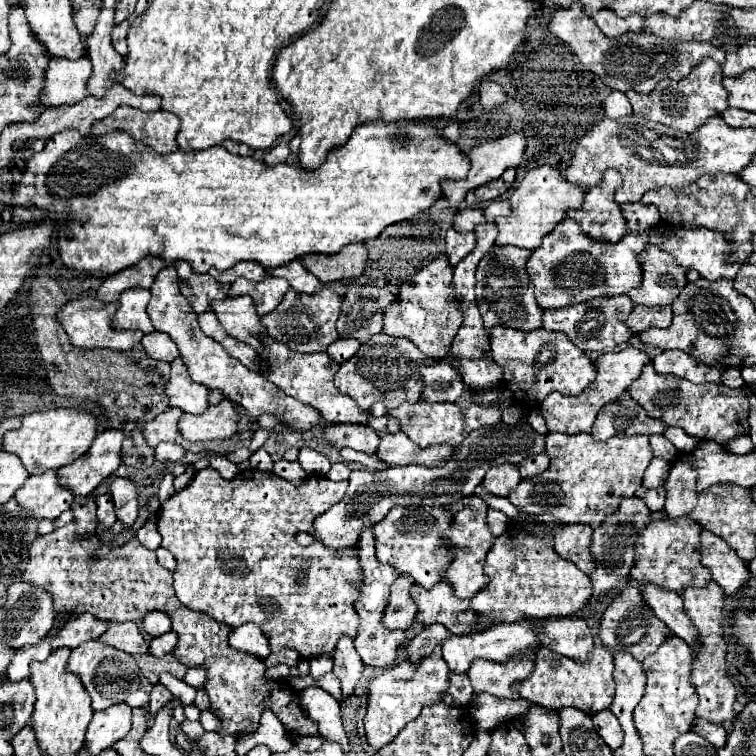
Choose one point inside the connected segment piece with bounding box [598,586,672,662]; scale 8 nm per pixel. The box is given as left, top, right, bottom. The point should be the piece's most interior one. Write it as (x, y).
(628, 624)

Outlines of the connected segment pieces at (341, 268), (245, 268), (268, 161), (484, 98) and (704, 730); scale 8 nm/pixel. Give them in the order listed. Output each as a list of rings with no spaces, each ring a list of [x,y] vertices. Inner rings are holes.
[[[352,244],[344,246],[338,254],[328,258],[326,254],[308,254],[308,258],[300,260],[306,270],[310,270],[320,282],[336,282],[344,278],[358,278],[362,276],[366,262],[368,262],[368,250],[364,244]]]
[[[240,262],[230,272],[232,272],[232,276],[242,276],[250,282],[260,282],[262,278],[268,276],[268,272],[262,266],[256,266],[254,262]]]
[[[276,144],[274,148],[266,150],[266,154],[264,154],[264,164],[266,164],[266,166],[276,166],[276,164],[284,162],[284,160],[288,158],[288,154],[290,154],[288,144]]]
[[[482,82],[478,88],[478,96],[480,96],[480,104],[486,110],[490,110],[490,108],[494,108],[506,100],[506,92],[494,82]]]
[[[696,718],[692,722],[692,728],[690,730],[696,732],[696,734],[700,734],[700,736],[704,736],[714,748],[722,748],[726,744],[726,740],[728,740],[728,734],[726,734],[726,730],[720,724],[708,722],[704,718]]]

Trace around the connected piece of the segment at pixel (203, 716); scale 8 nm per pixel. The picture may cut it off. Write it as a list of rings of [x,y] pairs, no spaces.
[[[202,710],[202,712],[200,712],[200,724],[202,724],[202,728],[208,730],[208,732],[218,730],[218,728],[222,726],[220,718],[216,718],[216,716],[214,716],[212,712],[208,712],[208,710]]]

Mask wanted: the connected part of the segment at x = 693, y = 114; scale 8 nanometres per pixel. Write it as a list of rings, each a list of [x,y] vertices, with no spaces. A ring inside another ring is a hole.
[[[712,58],[700,62],[684,80],[670,80],[664,78],[656,84],[656,88],[650,94],[640,94],[634,90],[626,92],[626,98],[630,100],[634,108],[634,116],[642,116],[654,122],[662,122],[666,126],[672,126],[676,130],[682,130],[686,134],[692,134],[696,126],[702,126],[710,116],[720,116],[728,108],[728,96],[722,86],[722,68]]]

